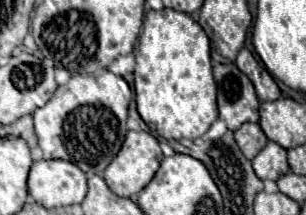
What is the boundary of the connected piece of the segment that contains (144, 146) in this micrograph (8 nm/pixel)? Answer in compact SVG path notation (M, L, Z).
M128 131L118 155L104 171L104 181L118 197L138 195L160 167L162 151L146 131Z

